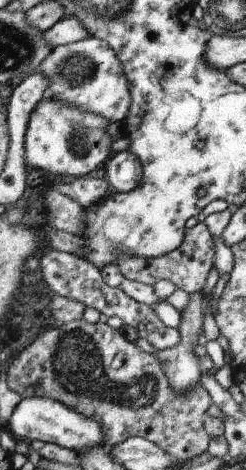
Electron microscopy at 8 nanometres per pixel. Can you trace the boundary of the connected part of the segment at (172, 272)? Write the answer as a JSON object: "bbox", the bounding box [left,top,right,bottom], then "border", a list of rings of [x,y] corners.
{"bbox":[118,222,216,294],"border":[[[198,222],[192,228],[185,229],[184,240],[172,252],[158,258],[145,259],[142,257],[120,255],[118,266],[125,278],[154,286],[161,280],[169,280],[176,289],[183,289],[189,294],[201,292],[205,287],[209,271],[214,267],[216,247],[214,237],[205,222]]]}

